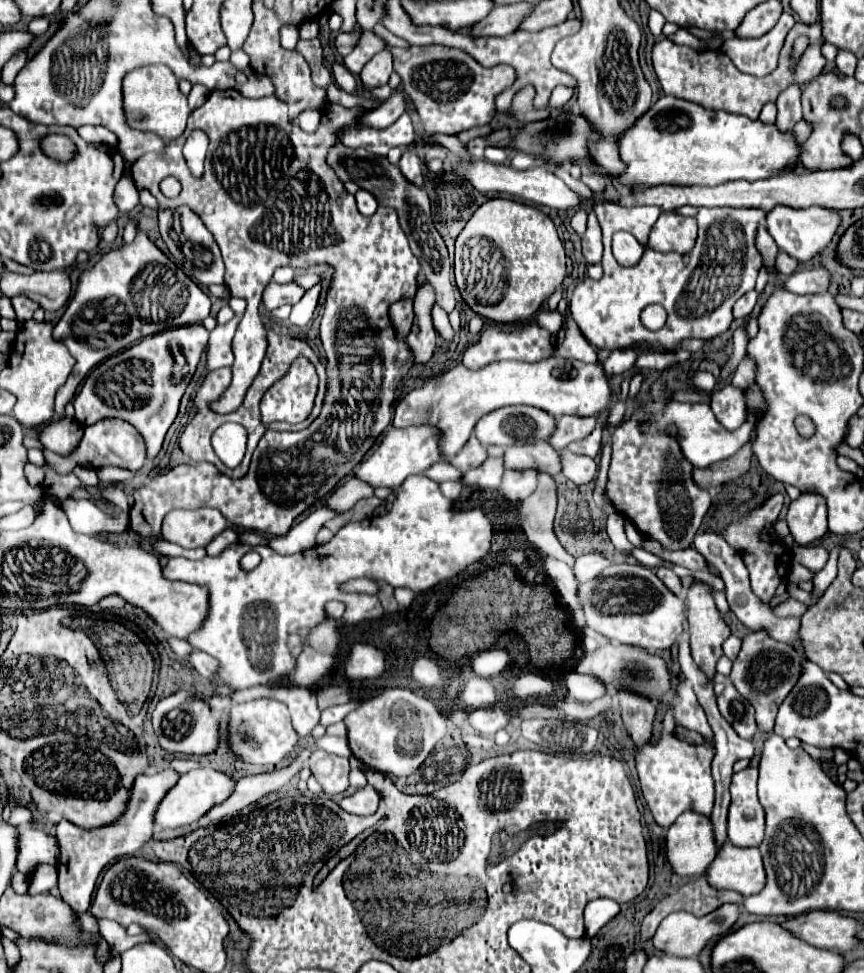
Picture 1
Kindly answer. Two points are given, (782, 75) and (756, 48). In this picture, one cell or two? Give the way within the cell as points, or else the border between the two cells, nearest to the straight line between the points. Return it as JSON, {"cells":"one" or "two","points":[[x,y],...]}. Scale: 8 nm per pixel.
{"cells":"two","points":[[719,48],[742,73],[763,77],[769,75],[777,67],[779,54],[785,38],[797,22]]}

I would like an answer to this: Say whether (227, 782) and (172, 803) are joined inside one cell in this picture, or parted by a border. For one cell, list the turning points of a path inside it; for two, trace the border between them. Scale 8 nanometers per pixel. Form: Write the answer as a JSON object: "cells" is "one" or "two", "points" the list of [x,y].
{"cells":"one","points":[[199,796]]}

